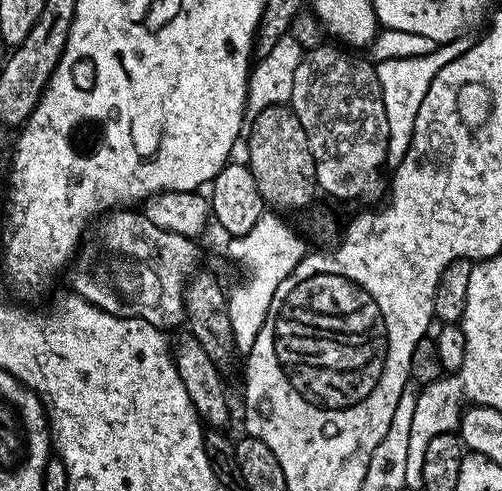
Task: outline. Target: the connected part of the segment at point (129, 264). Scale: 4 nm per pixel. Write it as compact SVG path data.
M115 210L100 215L90 225L89 235L82 241L69 268L71 284L75 287L72 288L74 295L88 300L101 310L112 312L114 316L136 316L154 328L170 330L174 324L182 325L185 320L183 291L187 288L187 281L195 275L195 263L199 260L199 248L195 244L198 243L192 237L153 226L153 222L149 222L149 218L139 210Z

